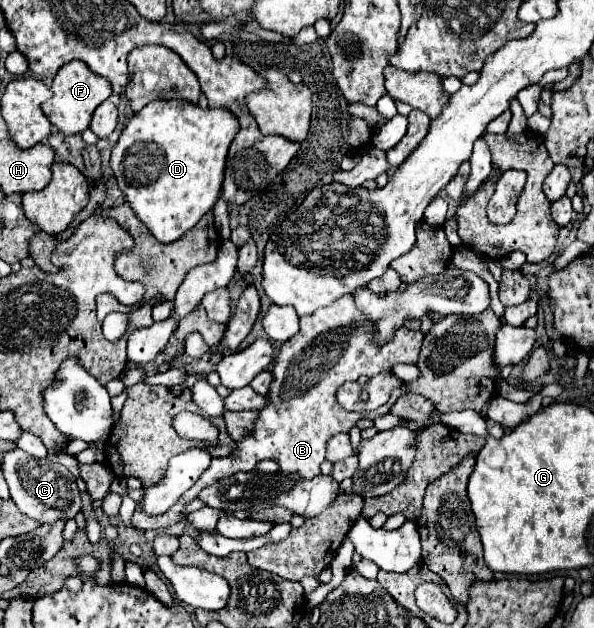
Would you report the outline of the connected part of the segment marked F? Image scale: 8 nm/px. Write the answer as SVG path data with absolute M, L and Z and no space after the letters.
M71 60L65 66L59 68L57 76L53 78L51 84L53 96L41 104L45 116L49 118L49 122L63 134L71 136L71 134L81 134L83 130L89 128L91 122L91 114L93 110L105 102L111 96L111 84L107 78L95 74L89 70L89 66L81 60Z

